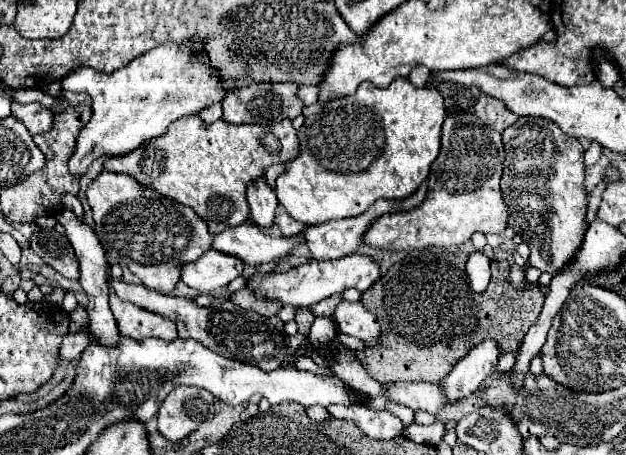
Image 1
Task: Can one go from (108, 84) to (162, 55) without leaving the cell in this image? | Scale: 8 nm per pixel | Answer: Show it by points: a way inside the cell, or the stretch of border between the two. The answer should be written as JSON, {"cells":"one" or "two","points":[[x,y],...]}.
{"cells":"one","points":[[114,89],[135,80]]}

